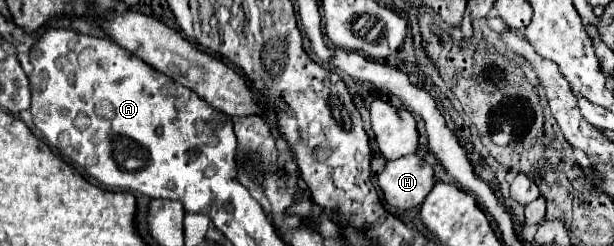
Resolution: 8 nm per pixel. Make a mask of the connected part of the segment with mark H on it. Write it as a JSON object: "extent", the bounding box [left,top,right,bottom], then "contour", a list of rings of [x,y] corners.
{"extent":[379,153,435,209],"contour":[[[417,153],[389,161],[379,175],[385,201],[397,209],[413,209],[425,201],[435,185],[433,167]]]}

